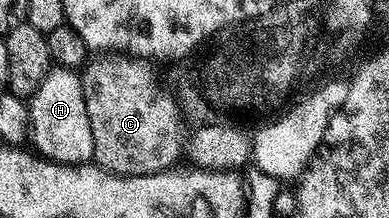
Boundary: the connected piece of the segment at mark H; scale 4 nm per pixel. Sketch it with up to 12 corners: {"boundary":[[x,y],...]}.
{"boundary":[[54,66],[27,103],[32,148],[65,165],[94,153],[81,78]]}

